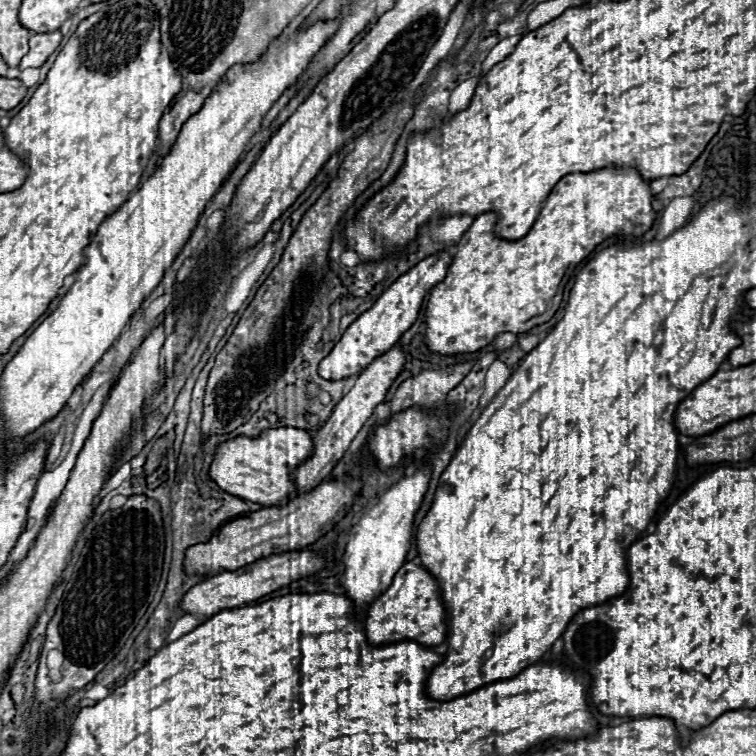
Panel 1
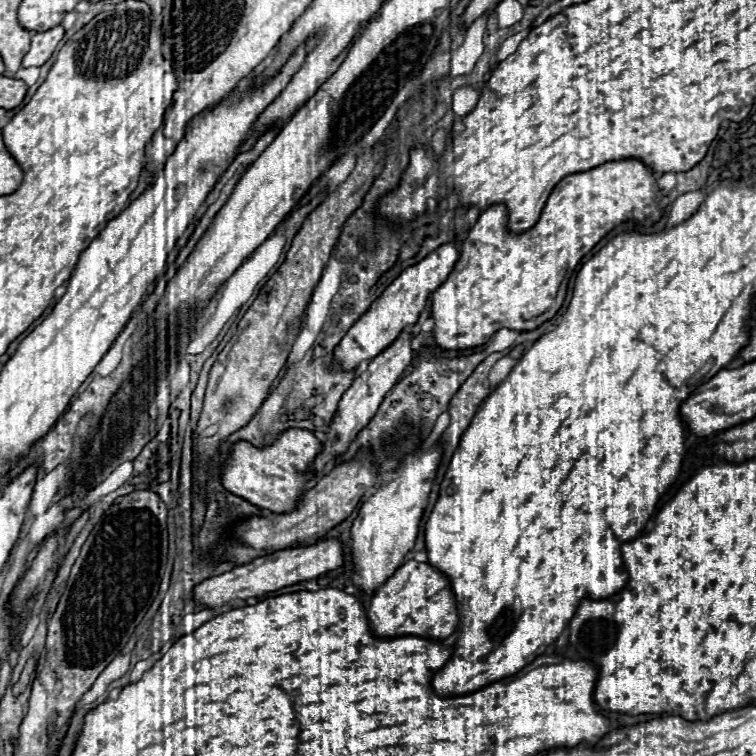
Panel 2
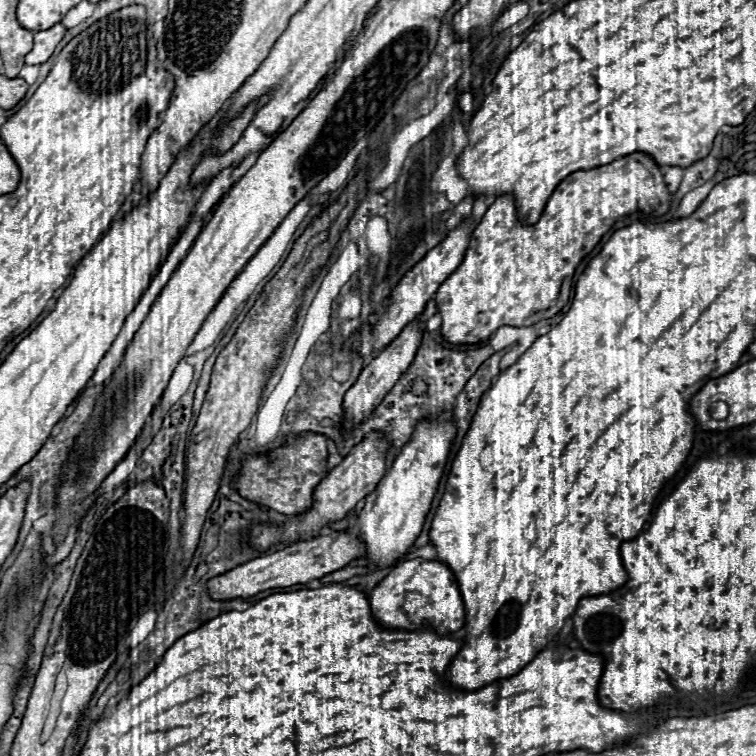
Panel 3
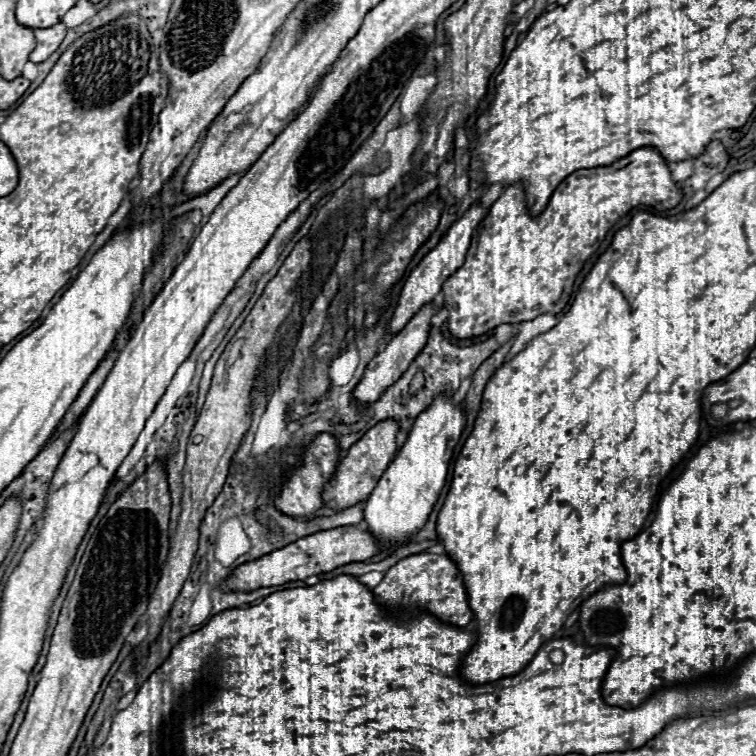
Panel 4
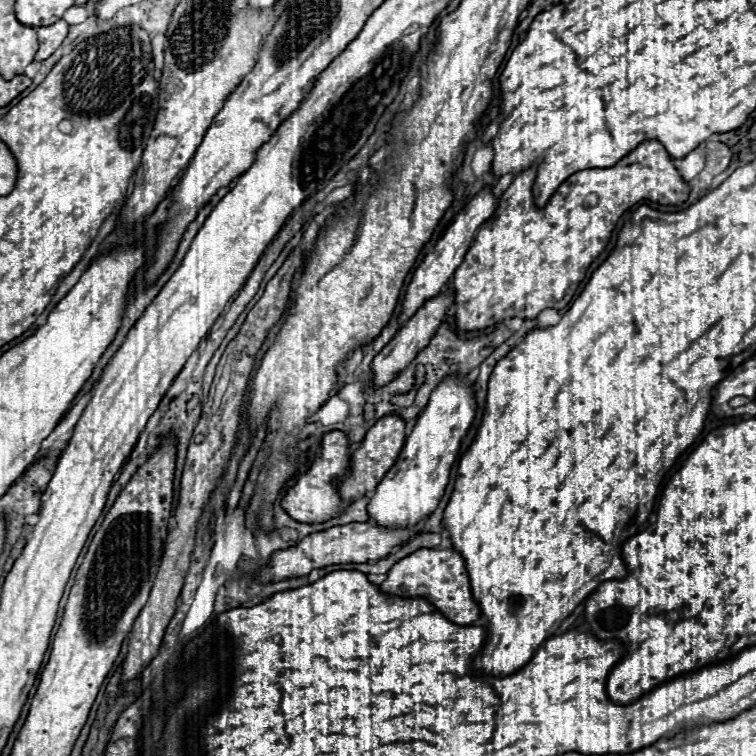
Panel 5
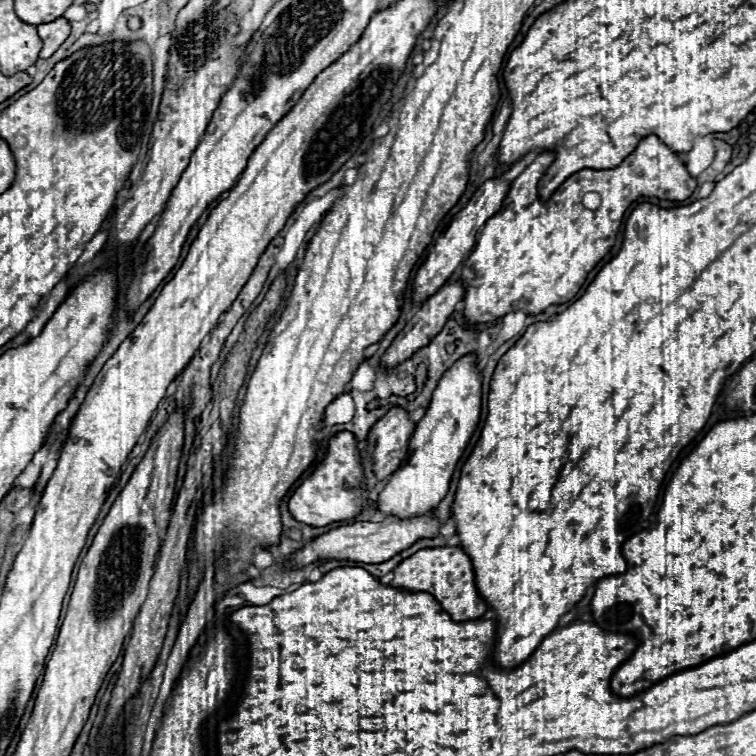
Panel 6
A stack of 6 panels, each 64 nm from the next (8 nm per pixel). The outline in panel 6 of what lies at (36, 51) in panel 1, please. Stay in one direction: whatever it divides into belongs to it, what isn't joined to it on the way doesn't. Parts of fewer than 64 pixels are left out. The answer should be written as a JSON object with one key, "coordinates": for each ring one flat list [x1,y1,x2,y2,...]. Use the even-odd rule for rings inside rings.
{"coordinates":[[60,16,60,18,56,18,54,22,40,24,40,26,38,26,38,34,40,34,40,38,44,40,44,48,42,48,42,52,40,52,40,58,48,58,48,56,52,56,52,54,60,48,60,44,70,36,70,22,68,22,64,16]]}

